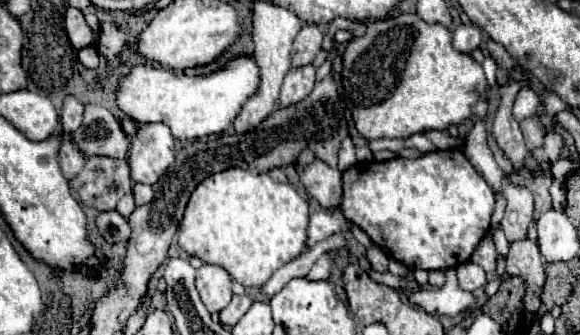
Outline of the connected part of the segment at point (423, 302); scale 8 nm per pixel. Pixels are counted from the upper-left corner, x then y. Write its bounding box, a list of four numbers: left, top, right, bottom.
[406,267,476,317]

